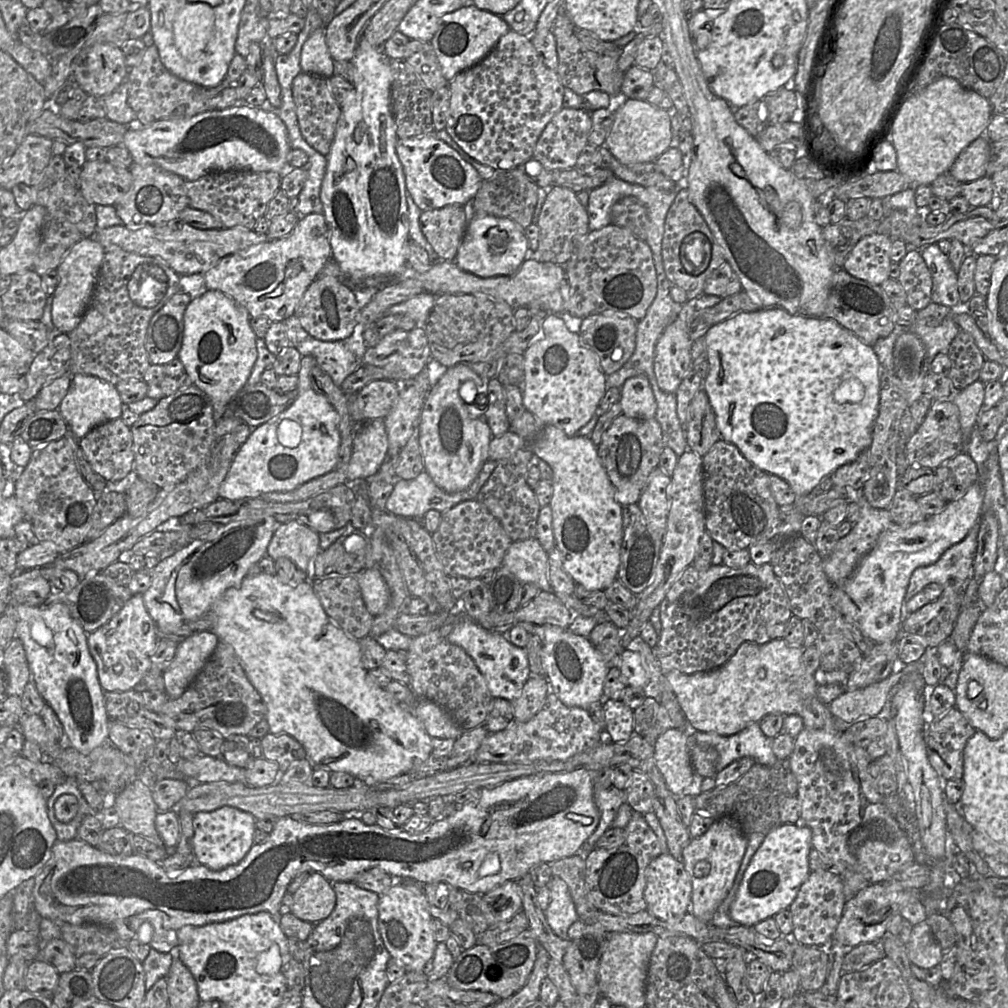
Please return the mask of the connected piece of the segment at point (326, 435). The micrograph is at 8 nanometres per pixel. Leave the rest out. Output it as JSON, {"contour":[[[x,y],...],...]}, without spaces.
{"contour":[[[302,356],[296,400],[273,419],[252,429],[219,488],[219,498],[238,500],[258,498],[268,492],[291,491],[336,468],[341,441],[339,416],[331,403],[311,386],[310,371],[315,365],[314,357]]]}

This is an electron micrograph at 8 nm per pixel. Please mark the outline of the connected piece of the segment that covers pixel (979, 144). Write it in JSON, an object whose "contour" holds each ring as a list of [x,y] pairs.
{"contour":[[[982,135],[959,154],[948,173],[961,183],[978,180],[986,176],[990,158],[990,141]]]}

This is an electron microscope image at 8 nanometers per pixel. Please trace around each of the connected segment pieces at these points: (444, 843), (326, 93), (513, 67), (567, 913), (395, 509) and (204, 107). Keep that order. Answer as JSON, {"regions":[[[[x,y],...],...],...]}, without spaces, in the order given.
{"regions":[[[[580,767],[572,772],[541,772],[504,782],[494,788],[482,788],[480,789],[480,797],[477,800],[465,804],[462,809],[457,810],[452,816],[434,821],[425,832],[420,834],[409,834],[401,827],[386,830],[377,824],[366,825],[357,815],[345,815],[339,822],[328,825],[308,824],[292,816],[279,817],[274,829],[264,843],[254,844],[238,864],[228,866],[219,871],[211,870],[201,864],[193,864],[180,874],[168,874],[161,866],[161,863],[151,861],[146,857],[133,854],[125,857],[113,856],[100,851],[96,847],[78,838],[69,841],[56,840],[49,860],[34,877],[34,887],[32,891],[33,903],[35,910],[42,919],[50,919],[57,923],[66,922],[73,925],[96,923],[109,926],[113,928],[120,937],[127,941],[137,939],[143,944],[148,944],[152,949],[160,953],[170,953],[174,947],[178,946],[178,929],[185,926],[202,927],[214,923],[223,923],[246,914],[256,914],[259,912],[270,913],[274,920],[280,923],[282,916],[279,913],[279,907],[284,895],[287,893],[288,885],[302,873],[318,872],[330,882],[352,882],[360,873],[372,868],[379,868],[396,880],[412,879],[423,884],[445,881],[459,890],[484,895],[507,881],[517,881],[538,864],[552,863],[576,855],[584,842],[596,830],[599,821],[600,812],[594,801],[591,775],[585,767]]],[[[301,71],[293,80],[292,95],[303,138],[316,151],[327,156],[341,116],[341,108],[330,91],[328,79]]],[[[510,29],[508,33],[499,39],[496,46],[482,61],[457,74],[455,78],[449,82],[448,88],[450,92],[449,116],[444,129],[454,142],[468,155],[484,165],[494,169],[515,169],[526,161],[532,159],[534,147],[544,128],[553,116],[563,108],[563,92],[565,86],[561,83],[557,72],[544,65],[531,42],[531,38],[529,36],[520,35]]],[[[552,876],[549,884],[550,902],[545,916],[552,931],[561,939],[568,939],[568,929],[579,917],[567,884]]],[[[487,460],[483,464],[476,479],[466,489],[458,492],[447,492],[443,490],[432,480],[426,471],[422,471],[414,479],[398,479],[394,484],[392,493],[386,501],[385,509],[393,515],[418,520],[421,520],[429,510],[437,510],[443,513],[460,502],[476,499],[480,489],[489,479],[497,463],[498,462]]],[[[157,47],[146,48],[141,60],[128,72],[128,104],[136,114],[136,124],[146,126],[155,121],[172,118],[190,118],[201,112],[225,109],[239,103],[234,87],[202,87],[182,80],[162,64]]]]}

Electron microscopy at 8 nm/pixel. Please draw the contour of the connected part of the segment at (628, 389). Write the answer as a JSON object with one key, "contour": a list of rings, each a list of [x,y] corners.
{"contour":[[[643,375],[631,377],[620,389],[622,415],[637,420],[654,418],[657,403],[648,379]]]}

